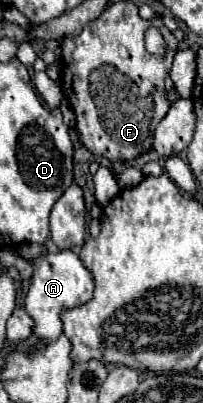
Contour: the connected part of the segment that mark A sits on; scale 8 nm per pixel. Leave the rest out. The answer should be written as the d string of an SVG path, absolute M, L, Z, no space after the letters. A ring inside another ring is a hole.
M71 249L57 251L57 253L47 253L41 255L39 259L33 261L33 277L31 277L31 287L25 297L25 311L33 317L35 321L35 335L41 337L43 341L51 343L61 335L61 319L59 313L63 309L71 309L77 305L87 303L93 297L95 281L91 271L83 265L77 253Z

